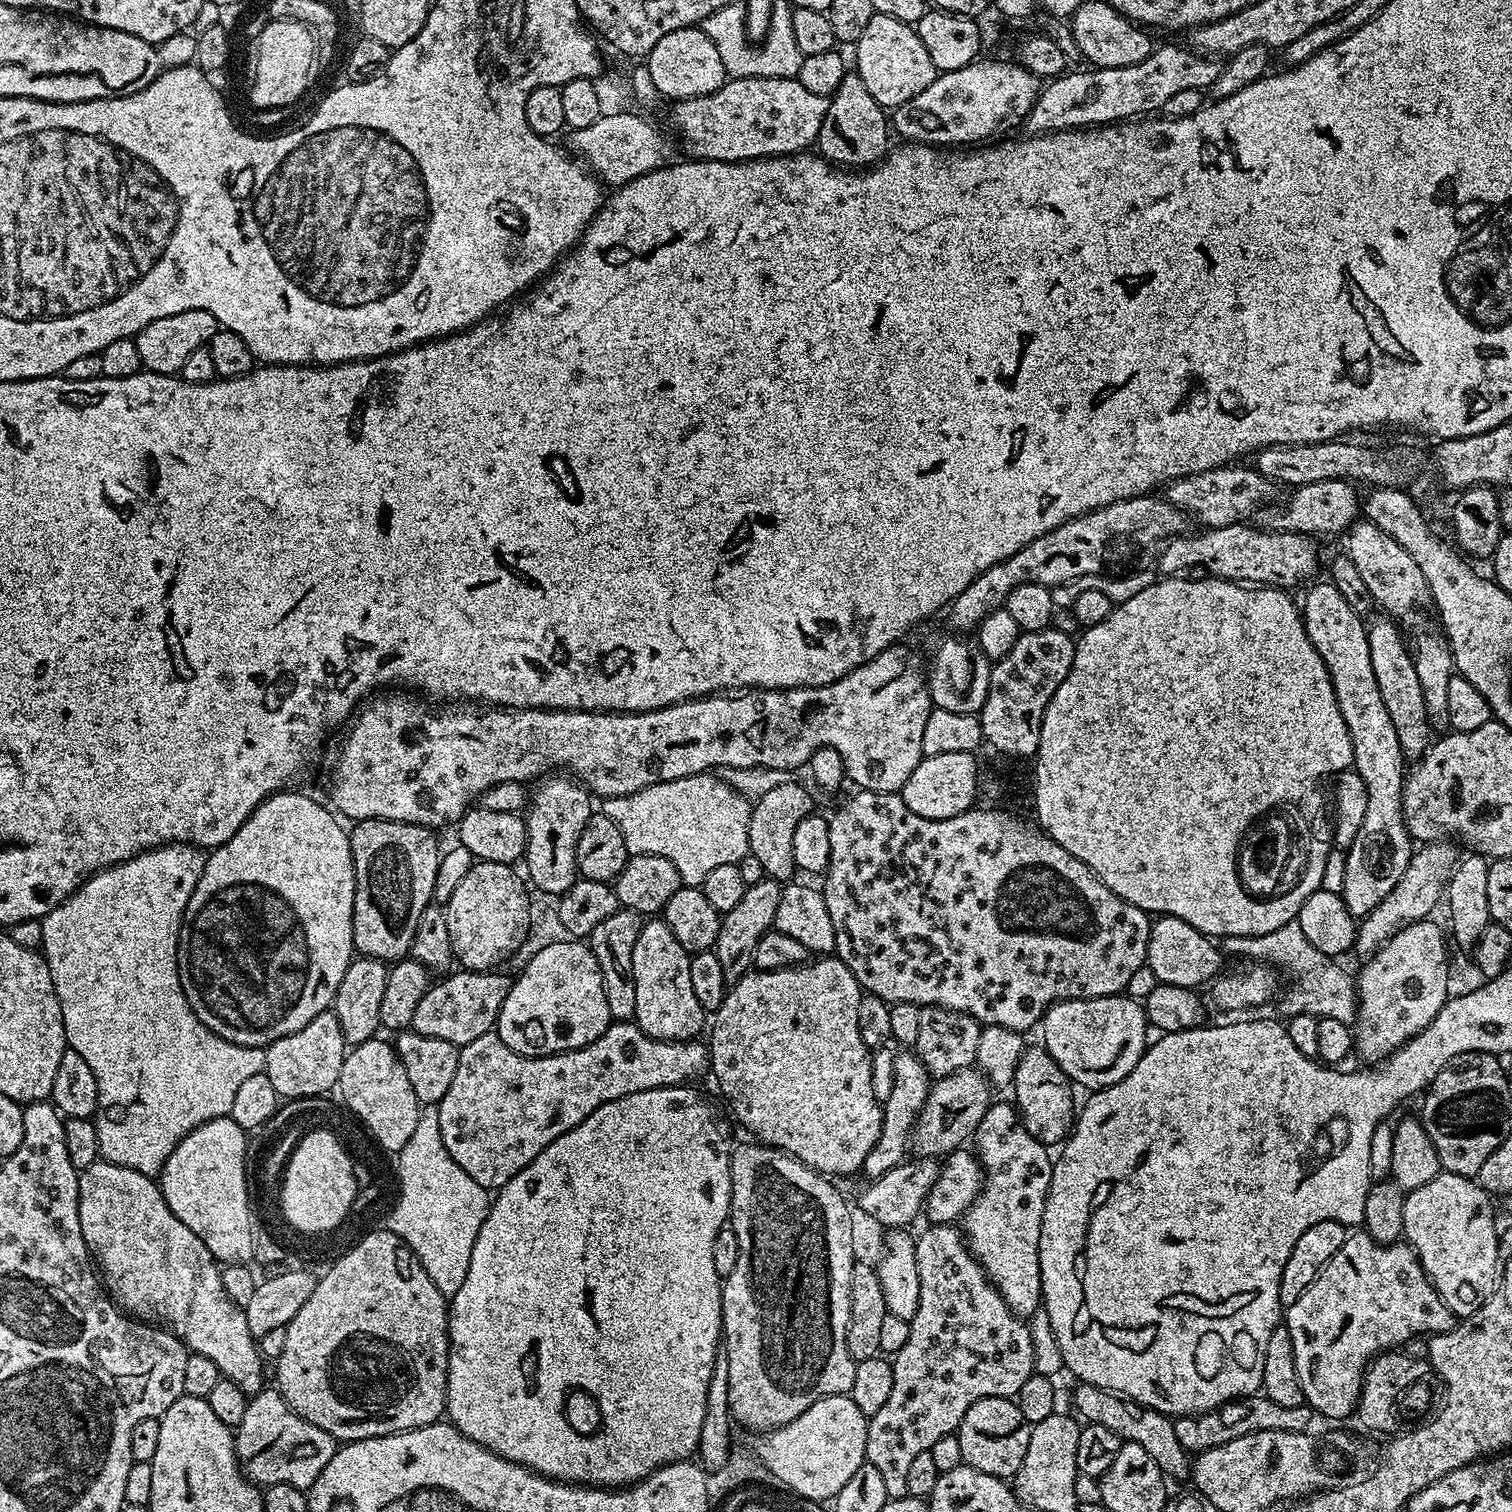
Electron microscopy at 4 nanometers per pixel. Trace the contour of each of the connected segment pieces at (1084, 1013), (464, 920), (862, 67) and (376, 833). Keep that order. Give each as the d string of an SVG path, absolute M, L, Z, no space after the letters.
M1127 994L1099 996L1089 1000L1059 1000L1056 1004L1051 1004L1048 1011L1044 1013L1043 1028L1042 1047L1073 1085L1081 1084L1082 1087L1088 1088L1087 1090L1109 1088L1122 1082L1122 1078L1126 1078L1126 1074L1130 1074L1130 1070L1138 1066L1138 1058L1142 1058L1144 1049L1150 1043L1150 1035L1148 1036L1150 1025L1143 1003L1139 999L1132 999Z
M481 860L473 863L470 874L466 874L466 878L458 882L454 894L450 894L446 905L446 926L450 926L452 955L461 969L470 972L487 972L495 969L503 965L513 953L516 953L528 936L530 926L528 888L525 881L523 879L520 881L512 871L509 865Z
M876 12L870 22L866 22L866 30L862 30L860 37L854 42L857 68L855 71L869 95L885 110L894 110L910 98L922 94L922 90L926 90L926 86L930 86L930 82L934 82L938 75L915 27L911 23L903 24L898 17L896 14Z
M362 820L351 827L352 861L356 871L352 947L360 956L399 962L411 953L418 914L422 914L422 910L426 910L432 900L434 878L438 874L442 855L442 848L436 845L437 833L421 824L403 824L397 820Z

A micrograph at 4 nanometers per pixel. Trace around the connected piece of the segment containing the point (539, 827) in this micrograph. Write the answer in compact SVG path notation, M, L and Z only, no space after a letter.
M568 774L549 775L541 779L535 788L524 816L526 846L522 864L528 867L527 879L531 887L559 898L578 879L575 851L578 850L578 840L587 820L594 813L593 797L579 780Z

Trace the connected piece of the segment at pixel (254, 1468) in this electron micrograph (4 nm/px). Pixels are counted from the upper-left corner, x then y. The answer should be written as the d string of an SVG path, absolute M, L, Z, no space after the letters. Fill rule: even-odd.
M265 1387L249 1399L246 1414L242 1414L242 1422L234 1429L240 1470L257 1486L289 1484L311 1489L318 1474L326 1470L326 1462L334 1458L338 1441L292 1411L279 1391L271 1387Z

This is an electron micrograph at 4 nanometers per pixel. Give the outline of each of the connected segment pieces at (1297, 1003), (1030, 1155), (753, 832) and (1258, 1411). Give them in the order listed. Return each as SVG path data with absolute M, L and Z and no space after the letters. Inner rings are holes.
M1297 919L1286 922L1286 926L1278 926L1278 930L1270 930L1270 934L1261 936L1234 936L1227 941L1232 952L1245 952L1248 958L1259 958L1267 962L1273 969L1292 976L1292 985L1279 997L1281 1017L1297 1016L1305 1012L1317 1018L1338 1018L1338 1022L1351 1025L1356 1019L1358 997L1356 981L1353 973L1339 968L1333 957L1324 956L1307 941L1305 931Z
M993 1102L988 1107L976 1127L975 1144L974 1155L984 1170L984 1182L978 1198L964 1211L964 1239L1013 1314L1031 1318L1042 1306L1038 1242L1054 1160L1048 1157L1049 1149L1027 1132L1011 1103Z
M796 782L776 786L767 791L752 804L750 814L750 834L748 835L748 851L758 862L762 862L765 877L788 882L797 875L794 862L794 829L802 818L813 815L812 796Z
M1253 1394L1239 1400L1231 1400L1215 1412L1200 1412L1197 1416L1177 1416L1172 1425L1178 1442L1182 1442L1185 1450L1190 1454L1199 1454L1214 1450L1214 1446L1234 1442L1234 1438L1242 1438L1255 1432L1308 1432L1312 1420L1314 1421L1314 1413L1307 1404L1287 1408L1278 1406L1278 1402L1270 1402L1263 1394Z

